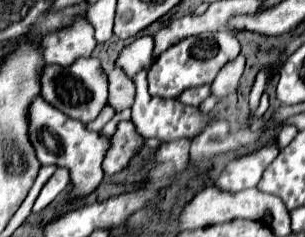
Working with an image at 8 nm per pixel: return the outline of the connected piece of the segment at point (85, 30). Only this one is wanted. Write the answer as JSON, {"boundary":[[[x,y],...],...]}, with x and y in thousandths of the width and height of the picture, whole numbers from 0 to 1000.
{"boundary":[[[282,84],[243,93],[230,127],[197,127],[197,143],[157,143],[138,160],[144,253],[203,287],[243,270],[269,236],[295,236],[308,194],[308,118]]]}

